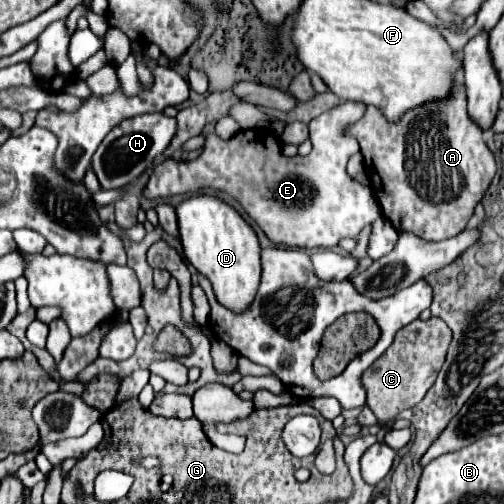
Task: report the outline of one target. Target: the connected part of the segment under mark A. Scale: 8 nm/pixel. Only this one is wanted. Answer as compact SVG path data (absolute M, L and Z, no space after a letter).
M455 80L447 98L407 110L397 122L391 122L379 108L367 106L365 116L349 128L349 134L361 144L365 172L383 214L397 232L415 232L425 240L445 240L463 232L497 170L495 158L483 140L481 126L467 112L467 94L461 80Z

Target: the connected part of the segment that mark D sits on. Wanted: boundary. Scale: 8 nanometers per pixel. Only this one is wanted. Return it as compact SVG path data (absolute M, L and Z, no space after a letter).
M199 194L177 204L179 236L185 258L211 280L217 300L235 312L243 312L251 302L261 278L259 240L243 216L219 196Z

